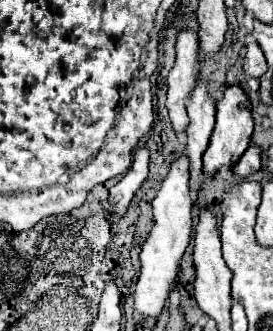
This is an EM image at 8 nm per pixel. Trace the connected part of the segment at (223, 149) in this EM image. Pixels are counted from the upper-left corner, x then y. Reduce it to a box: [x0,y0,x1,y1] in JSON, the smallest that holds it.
[204,84,254,174]

